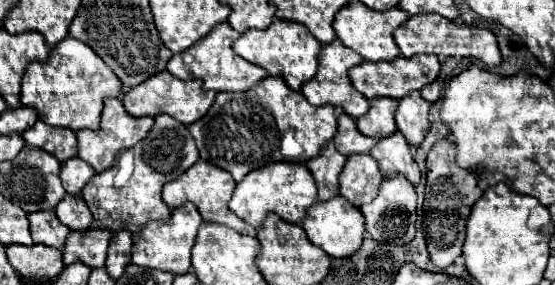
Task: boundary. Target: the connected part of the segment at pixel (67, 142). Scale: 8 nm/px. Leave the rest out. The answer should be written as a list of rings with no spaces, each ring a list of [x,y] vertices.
[[[36,121],[22,135],[24,145],[32,149],[42,149],[54,155],[60,163],[76,157],[76,135],[68,129],[48,127],[44,121]]]

